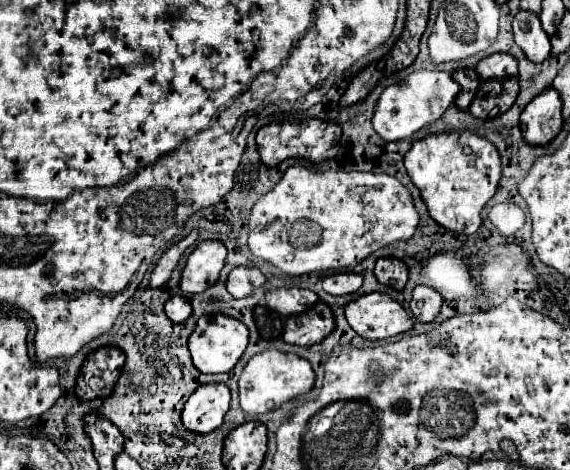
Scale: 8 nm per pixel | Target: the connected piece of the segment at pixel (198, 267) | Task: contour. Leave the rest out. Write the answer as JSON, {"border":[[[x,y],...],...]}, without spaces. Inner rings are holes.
{"border":[[[201,241],[195,251],[189,255],[187,265],[181,273],[179,289],[183,293],[201,293],[209,285],[213,285],[223,269],[227,249],[221,241]]]}

